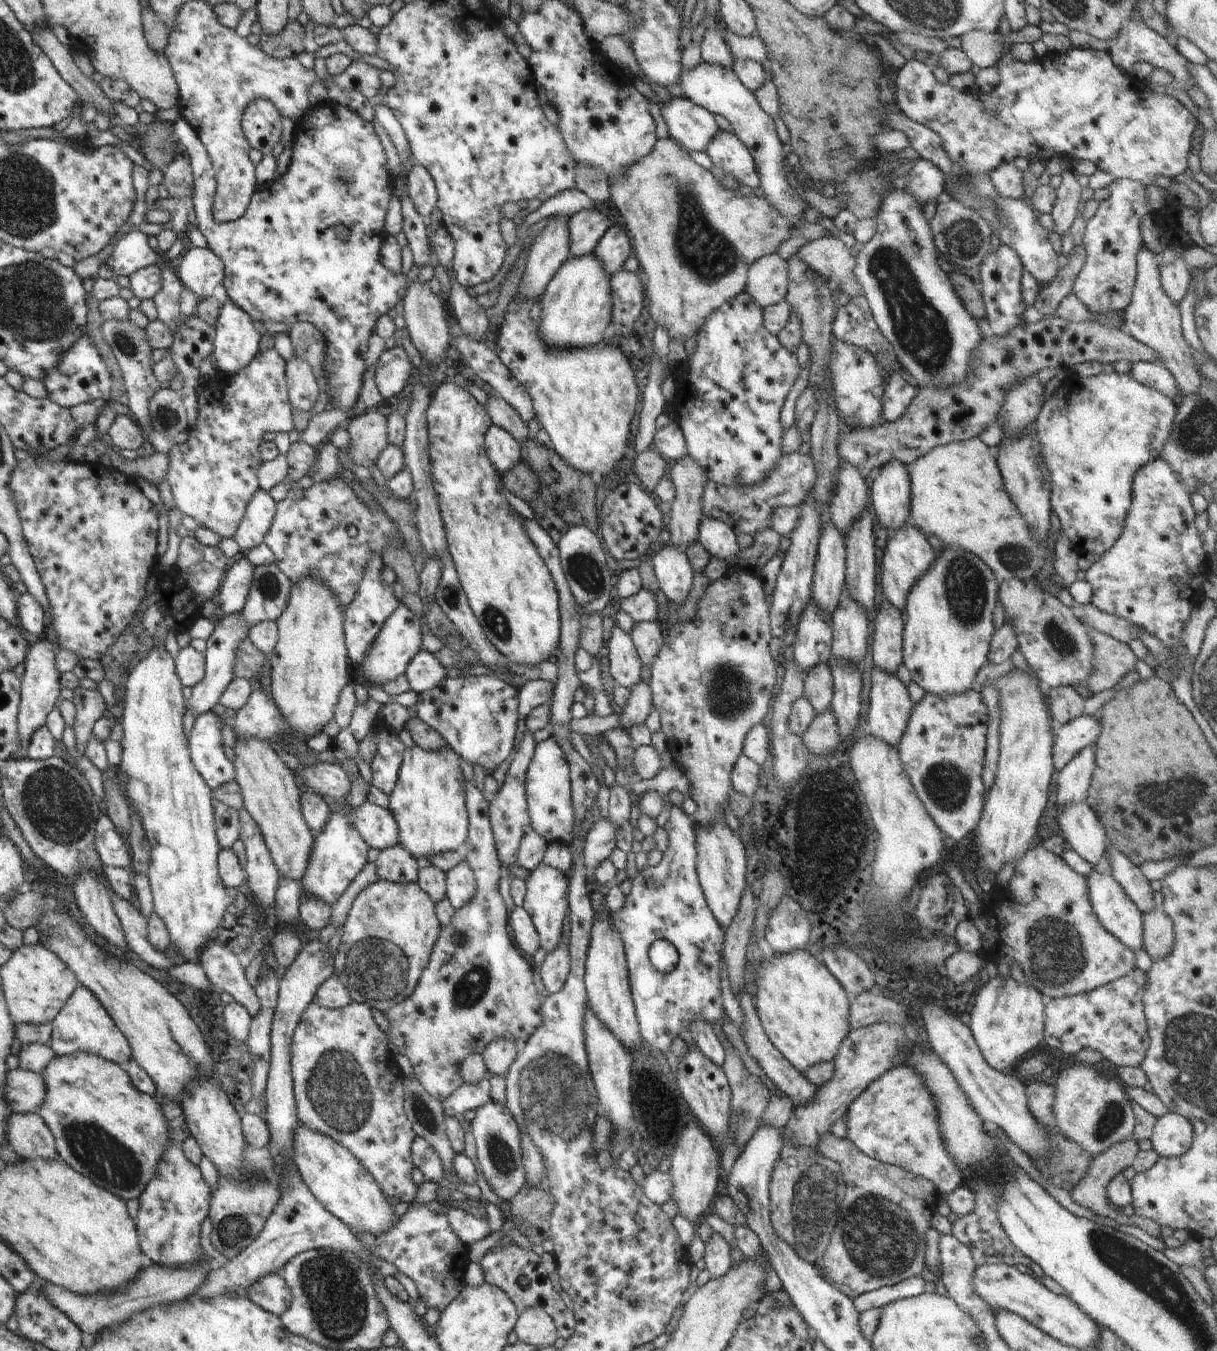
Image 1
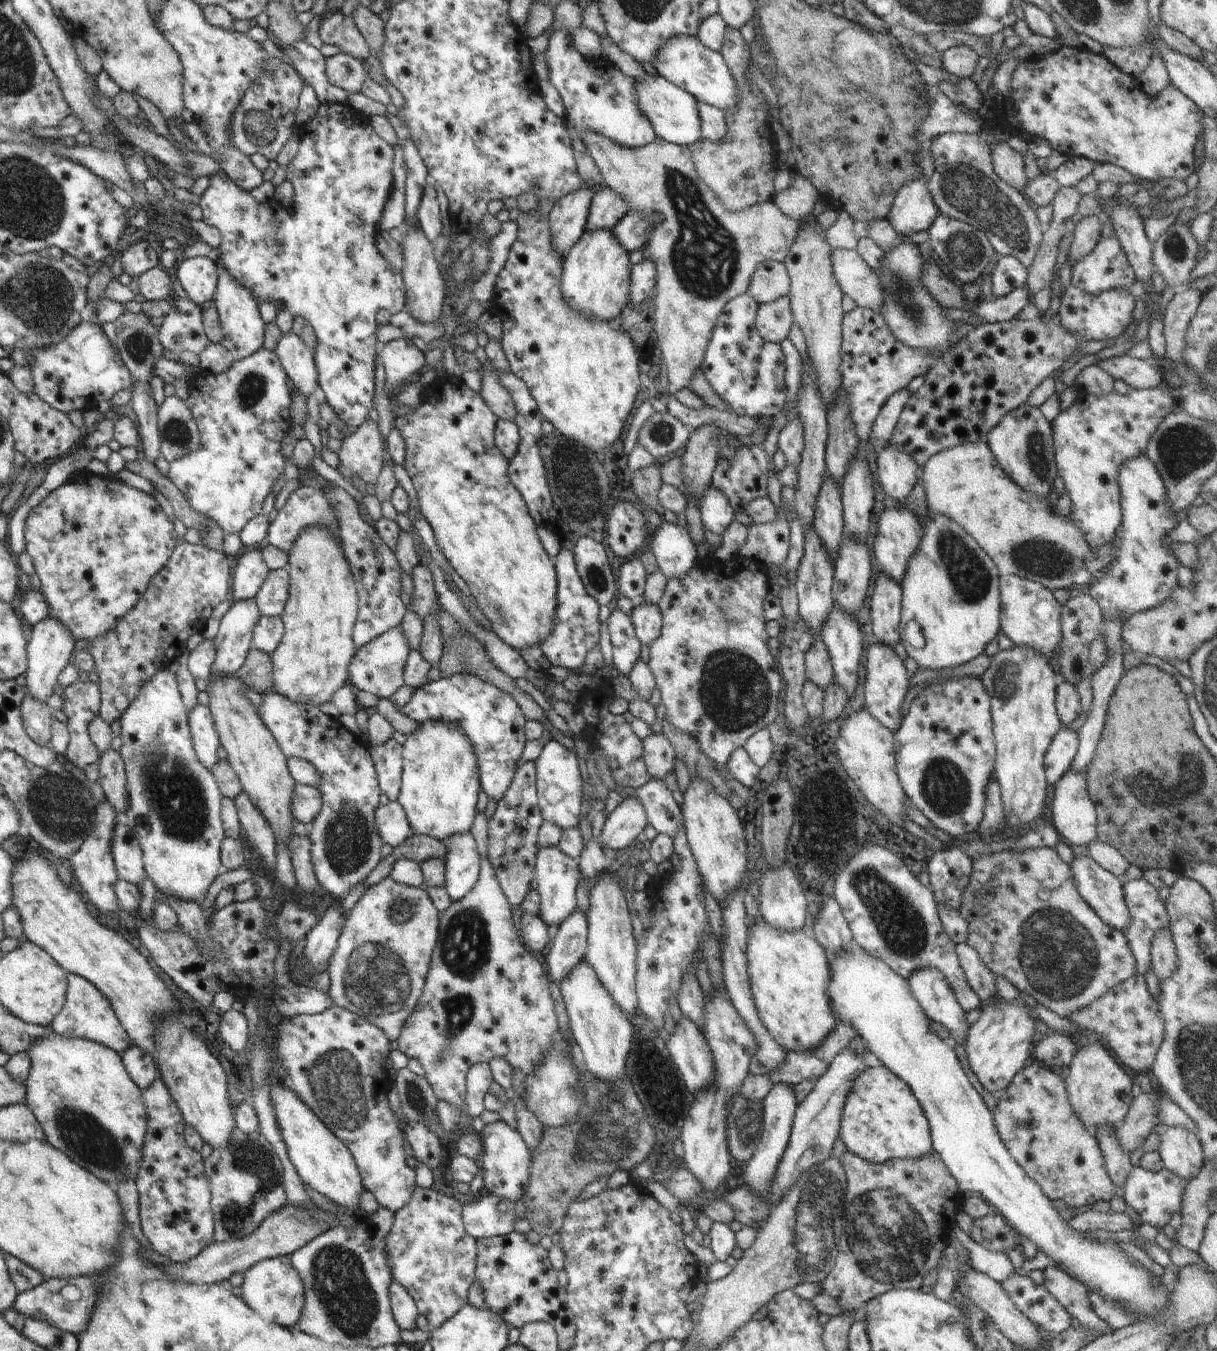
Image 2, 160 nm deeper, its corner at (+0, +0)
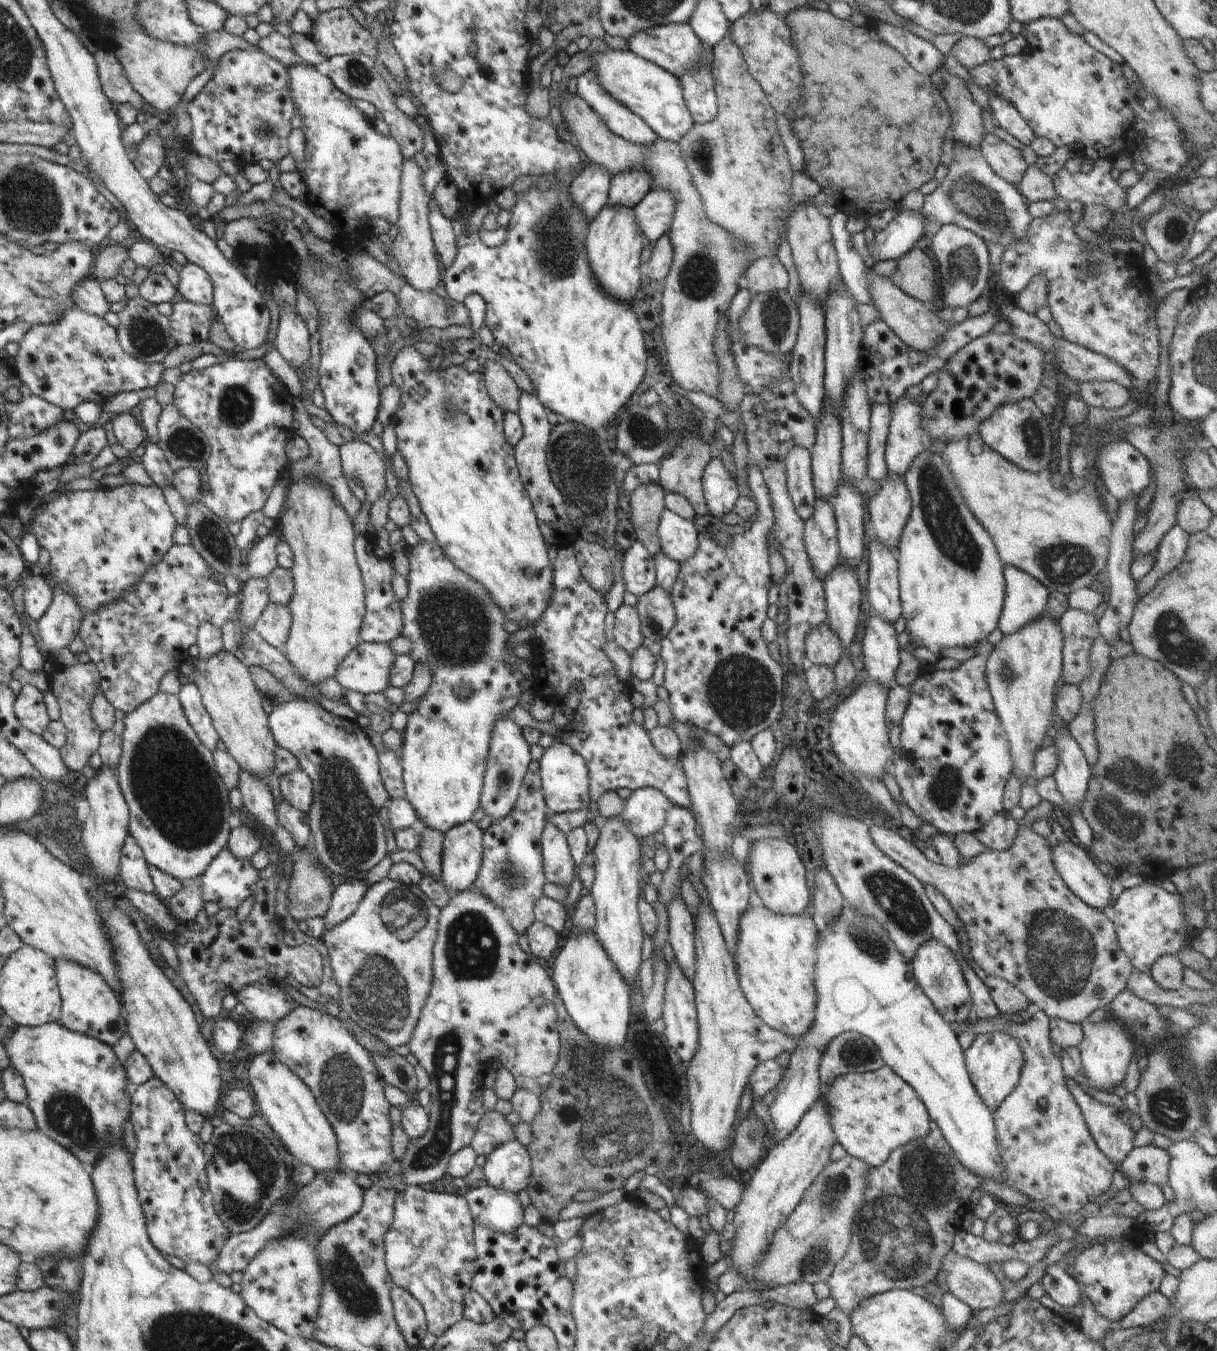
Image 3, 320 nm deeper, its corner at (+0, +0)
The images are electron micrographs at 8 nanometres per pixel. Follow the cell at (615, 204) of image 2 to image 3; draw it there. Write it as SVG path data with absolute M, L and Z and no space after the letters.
M640 169L613 175L609 188L608 205L635 207L653 186L650 173Z

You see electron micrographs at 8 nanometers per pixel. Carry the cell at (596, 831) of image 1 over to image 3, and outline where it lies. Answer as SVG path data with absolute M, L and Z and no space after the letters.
M644 787L636 789L626 800L620 818L642 840L661 830L672 806L671 800L661 790Z

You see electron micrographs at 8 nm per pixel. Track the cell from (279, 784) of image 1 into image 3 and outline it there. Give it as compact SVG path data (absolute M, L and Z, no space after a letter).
M222 649L212 656L194 659L191 678L200 691L204 706L211 716L213 727L216 729L219 739L227 746L227 751L239 762L241 769L264 779L267 784L266 774L275 769L274 749L277 744L270 732L267 714L262 709L263 695L254 686L249 668L231 652Z

